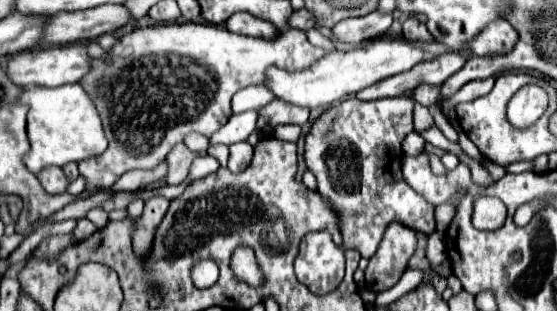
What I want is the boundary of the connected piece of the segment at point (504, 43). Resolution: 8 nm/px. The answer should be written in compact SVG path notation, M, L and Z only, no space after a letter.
M500 20L500 22L492 22L486 30L482 30L478 38L474 38L468 44L468 52L478 56L506 54L514 48L516 42L518 42L518 32L512 28L512 24Z

